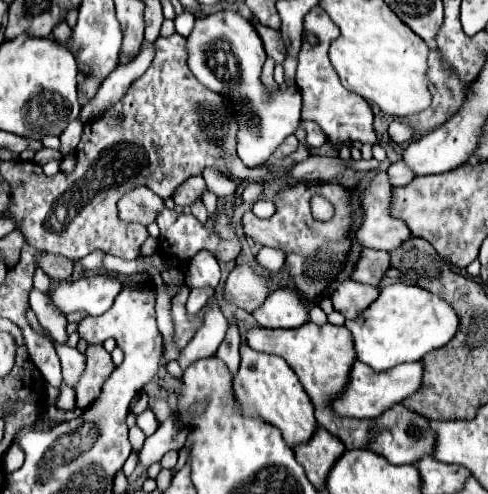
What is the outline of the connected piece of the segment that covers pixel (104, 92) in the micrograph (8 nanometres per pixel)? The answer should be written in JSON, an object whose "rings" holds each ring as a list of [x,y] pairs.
{"rings":[[[145,42],[135,60],[131,60],[131,62],[125,64],[125,66],[119,66],[119,68],[99,86],[95,98],[92,98],[91,102],[81,108],[78,120],[82,124],[85,124],[91,119],[89,117],[103,114],[103,112],[109,110],[113,104],[117,104],[117,102],[125,96],[129,84],[131,84],[133,80],[137,80],[137,78],[149,68],[154,54],[154,43]]]}

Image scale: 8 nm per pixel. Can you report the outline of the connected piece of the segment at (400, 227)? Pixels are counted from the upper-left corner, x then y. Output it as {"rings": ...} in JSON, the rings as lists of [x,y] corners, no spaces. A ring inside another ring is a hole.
{"rings":[[[379,172],[371,186],[361,194],[365,216],[361,228],[357,230],[357,240],[365,248],[393,252],[411,238],[409,226],[389,214],[391,192],[393,186],[389,184],[387,172]]]}

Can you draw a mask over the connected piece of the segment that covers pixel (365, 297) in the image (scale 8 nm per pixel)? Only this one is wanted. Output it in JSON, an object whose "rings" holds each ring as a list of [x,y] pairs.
{"rings":[[[355,280],[341,282],[335,292],[331,294],[333,306],[337,312],[341,312],[347,320],[357,320],[363,310],[371,306],[379,296],[379,290],[369,284],[357,284]]]}

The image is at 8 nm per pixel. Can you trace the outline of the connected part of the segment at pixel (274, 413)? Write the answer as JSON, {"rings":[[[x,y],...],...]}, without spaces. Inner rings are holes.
{"rings":[[[241,346],[241,366],[233,382],[237,402],[247,416],[255,416],[281,430],[283,440],[289,448],[309,442],[317,430],[317,420],[313,416],[313,404],[303,390],[297,374],[281,356],[253,352],[249,346]]]}

